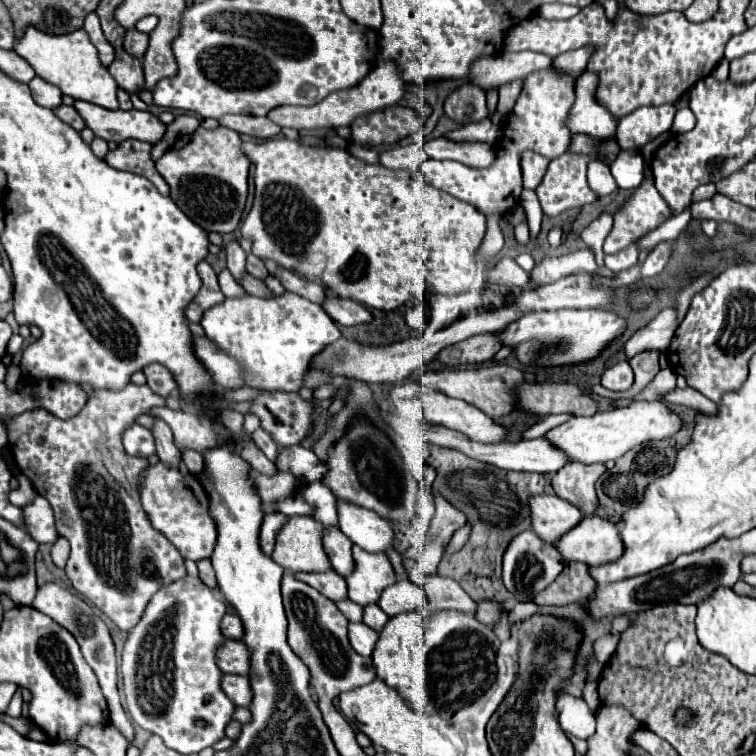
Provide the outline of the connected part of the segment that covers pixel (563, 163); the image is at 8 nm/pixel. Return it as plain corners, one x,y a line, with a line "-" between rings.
562,154
550,162
542,182
536,188
544,214
556,216
568,208
578,208
596,200
586,180
586,166
592,160
598,158

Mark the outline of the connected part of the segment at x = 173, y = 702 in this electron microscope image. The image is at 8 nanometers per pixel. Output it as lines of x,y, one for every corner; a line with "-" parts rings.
180,578
178,582
164,586
152,596
144,618
130,632
124,644
120,668
124,676
124,694
130,716
140,728
160,736
168,748
180,754
198,754
200,750
224,738
224,728
232,720
232,712
236,708
220,688
222,672
216,666
216,650
224,642
220,632
220,620
224,614
224,600
210,592
200,578

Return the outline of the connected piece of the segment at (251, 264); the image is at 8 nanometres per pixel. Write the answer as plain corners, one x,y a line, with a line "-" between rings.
246,248
246,252
248,252
248,258
246,258
246,272
248,272
248,274
254,274
254,276
260,278
260,280
264,280
264,278
268,276
268,270
266,270
264,262
262,262
258,256
254,256
254,254
250,252
250,248

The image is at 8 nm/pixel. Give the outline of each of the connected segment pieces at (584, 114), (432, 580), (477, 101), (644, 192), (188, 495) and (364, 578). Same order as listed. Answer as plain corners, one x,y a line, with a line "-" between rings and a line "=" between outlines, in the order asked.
585,70
577,79
576,100
574,108
570,108
570,118
566,120
566,126
570,126
572,132
608,138
616,132
616,120
604,106
596,104
596,86
598,76
=
428,576
424,582
424,592
428,598
426,610
430,614
446,610
446,608
456,608
460,612
472,612
476,608
474,600
452,578
=
466,82
448,96
444,110
446,110
446,116
458,124
488,118
486,92
480,86
=
644,178
632,196
614,212
614,228
606,238
604,252
616,254
638,236
654,230
670,218
670,208
654,188
652,178
=
164,462
150,464
148,470
140,474
140,502
154,530
164,534
182,554
182,558
198,562
212,556
218,532
208,508
208,494
196,474
182,474
178,468
=
360,546
352,548
354,570
346,576
348,598
360,606
378,602
382,590
396,582
394,568
386,554
372,554

